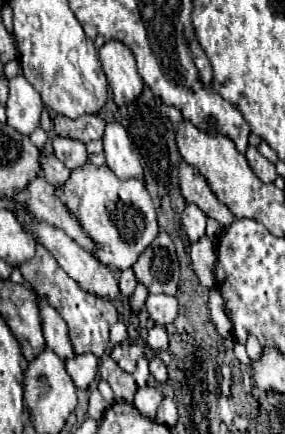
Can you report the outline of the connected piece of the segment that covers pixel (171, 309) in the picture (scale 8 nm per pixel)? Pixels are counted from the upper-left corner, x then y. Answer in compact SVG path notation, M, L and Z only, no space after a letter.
M149 294L147 302L145 302L149 316L155 320L155 324L159 326L167 326L171 324L177 314L179 314L179 304L175 296L165 296L165 294Z

